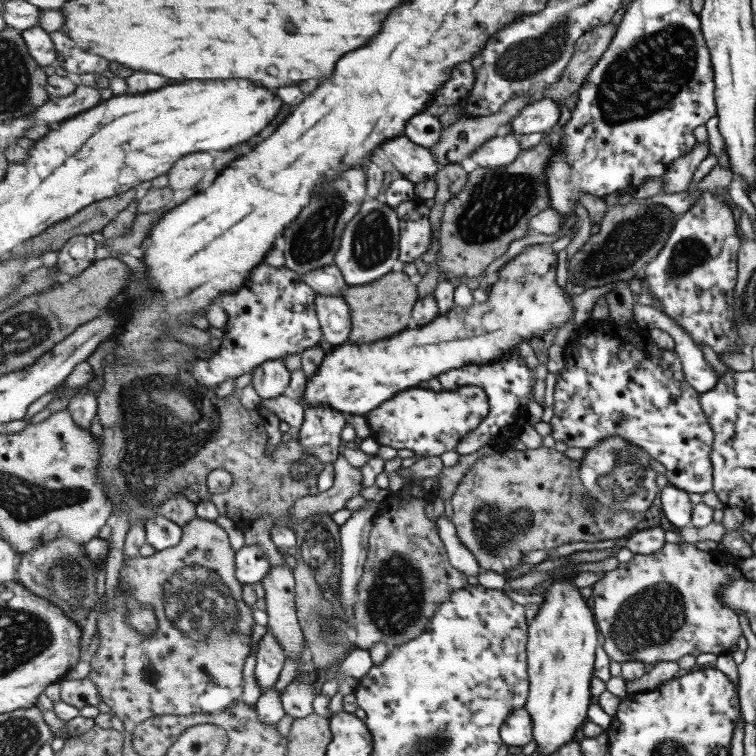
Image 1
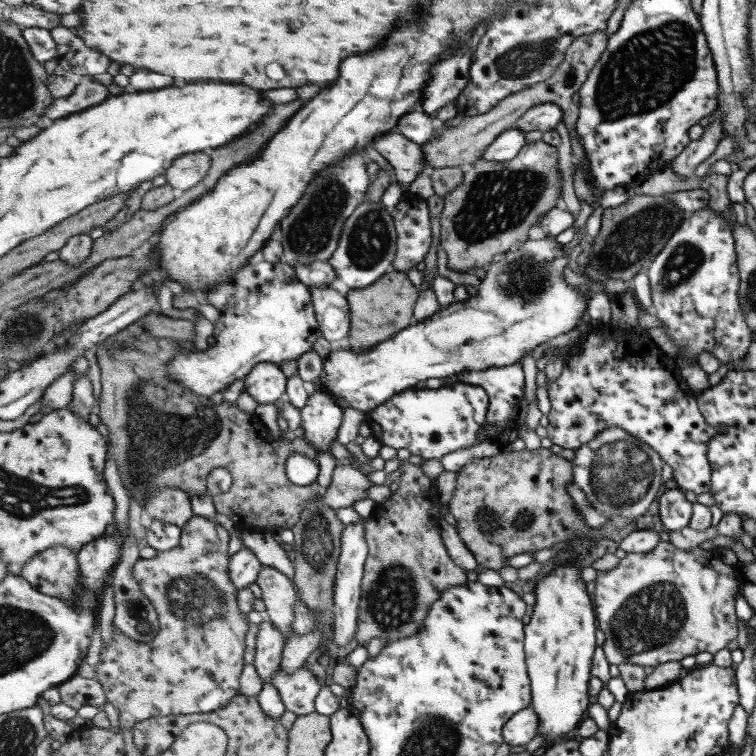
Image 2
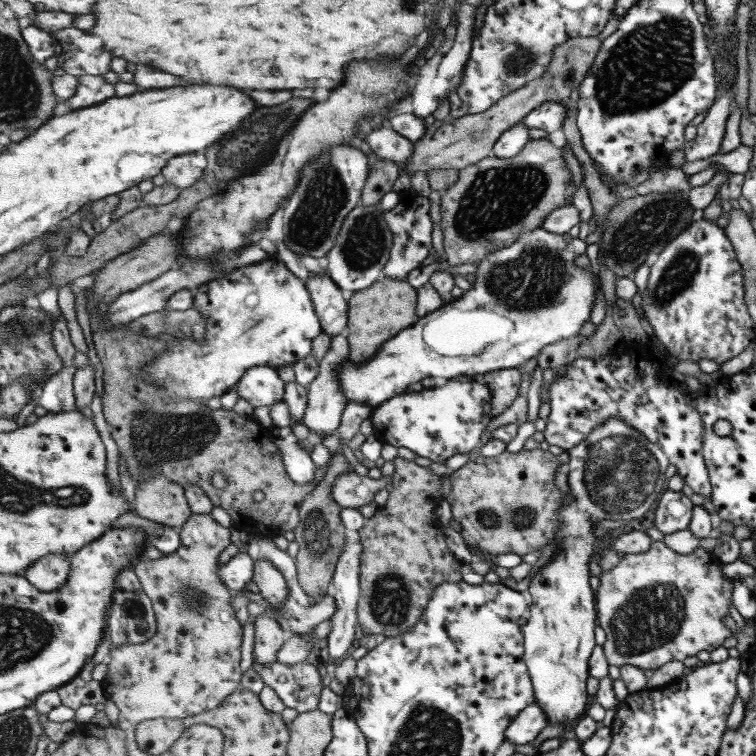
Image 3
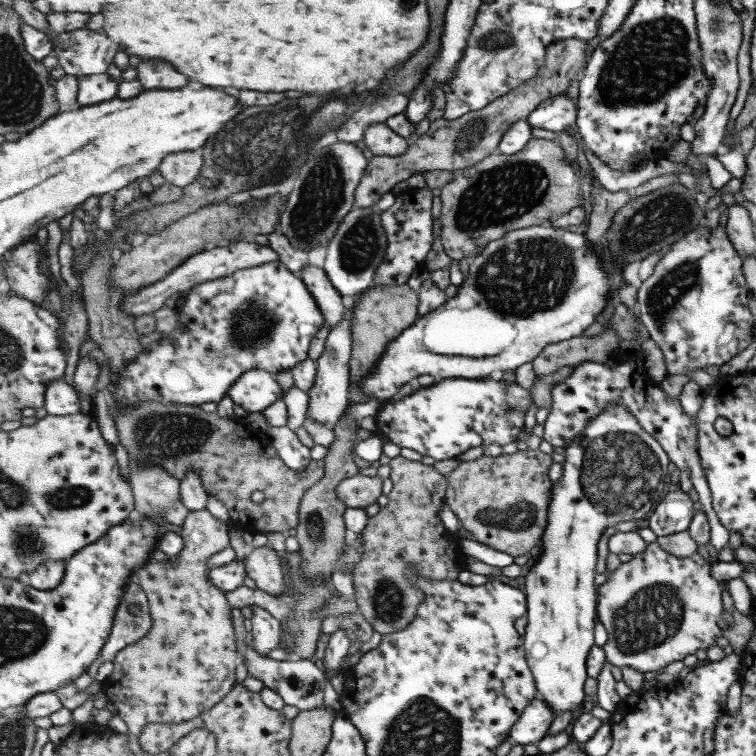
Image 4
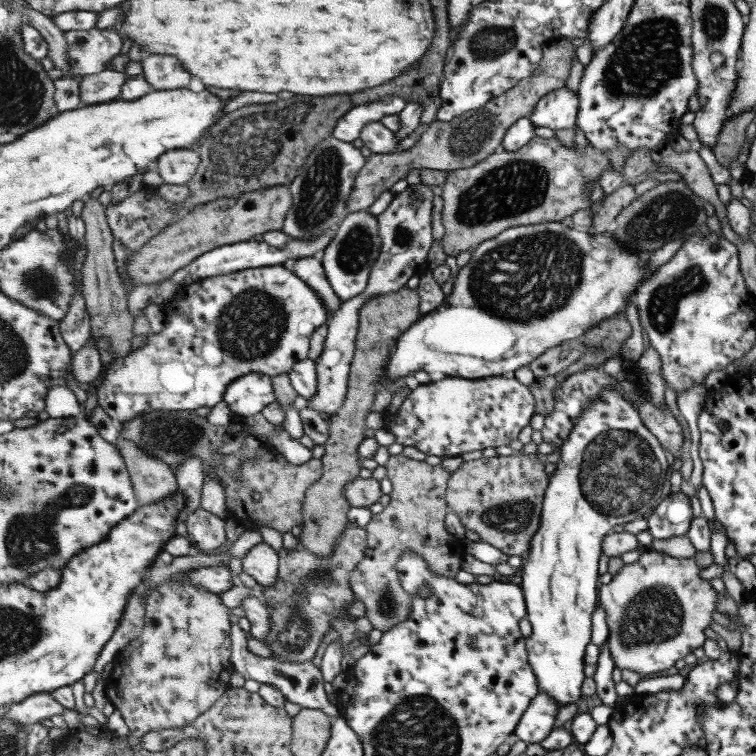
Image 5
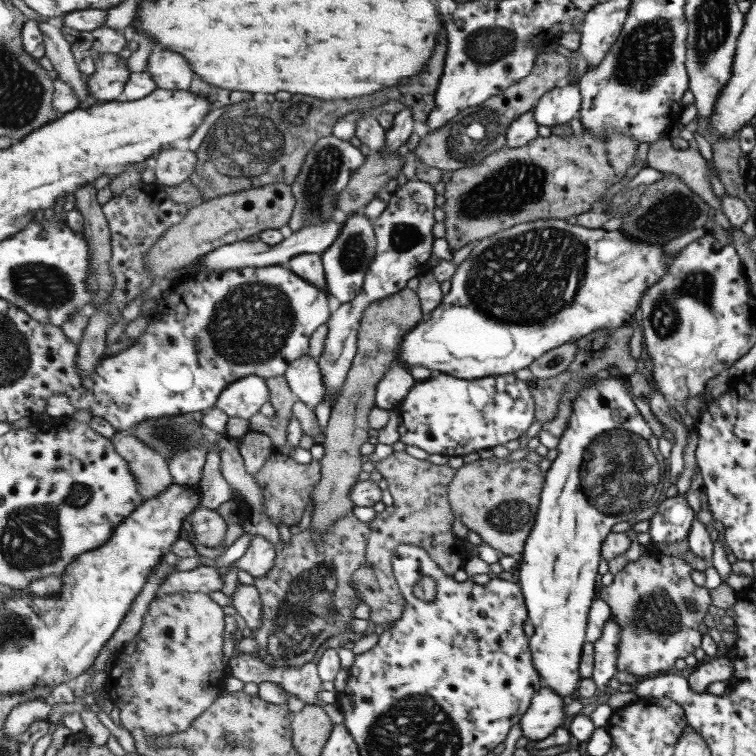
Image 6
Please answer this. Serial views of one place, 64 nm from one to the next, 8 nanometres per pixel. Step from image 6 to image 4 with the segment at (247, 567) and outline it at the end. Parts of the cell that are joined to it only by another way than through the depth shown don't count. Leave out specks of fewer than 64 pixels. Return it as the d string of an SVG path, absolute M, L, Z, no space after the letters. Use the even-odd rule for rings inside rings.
M269 544L247 550L243 561L248 566L248 578L254 581L258 590L273 597L280 597L286 590L283 562Z

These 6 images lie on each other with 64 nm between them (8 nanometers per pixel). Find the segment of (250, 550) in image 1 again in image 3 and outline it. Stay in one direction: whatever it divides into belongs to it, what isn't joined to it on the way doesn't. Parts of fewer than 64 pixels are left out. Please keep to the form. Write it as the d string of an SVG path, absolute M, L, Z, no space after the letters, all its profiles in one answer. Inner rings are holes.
M247 550L237 553L233 559L222 565L220 572L223 583L234 593L244 591L255 576L255 559Z

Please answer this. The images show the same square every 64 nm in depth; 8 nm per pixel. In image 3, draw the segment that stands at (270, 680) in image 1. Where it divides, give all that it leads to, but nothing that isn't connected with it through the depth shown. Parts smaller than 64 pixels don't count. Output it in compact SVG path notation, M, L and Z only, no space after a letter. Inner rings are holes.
M267 612L257 617L254 623L254 658L257 658L257 662L269 666L278 661L279 650L283 648L289 635Z

